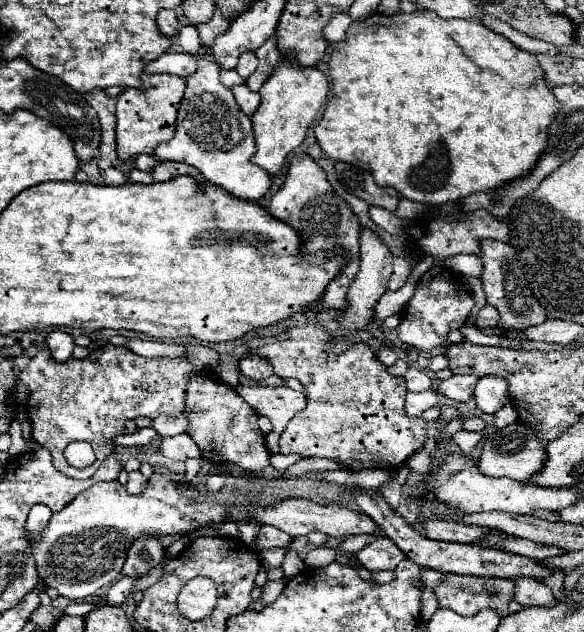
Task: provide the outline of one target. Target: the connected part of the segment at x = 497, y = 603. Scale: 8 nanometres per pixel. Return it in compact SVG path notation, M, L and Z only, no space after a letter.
M445 574L445 582L435 588L439 606L457 610L459 614L475 614L481 608L493 608L507 614L507 604L513 600L513 582L507 578L481 578Z

